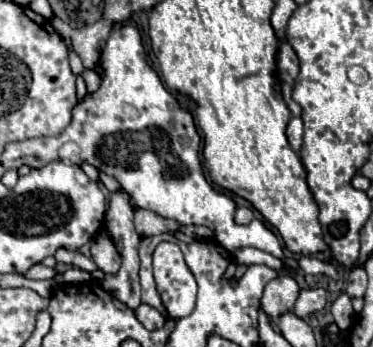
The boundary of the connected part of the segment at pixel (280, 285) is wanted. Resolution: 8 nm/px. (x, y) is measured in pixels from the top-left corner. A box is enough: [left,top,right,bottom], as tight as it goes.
[260,275,300,317]

